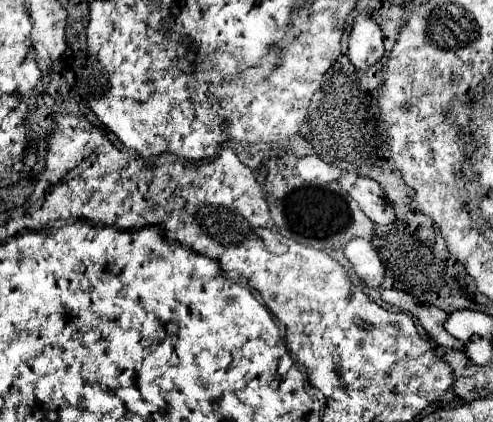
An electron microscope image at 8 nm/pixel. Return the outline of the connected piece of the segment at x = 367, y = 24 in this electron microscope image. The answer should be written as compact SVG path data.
M368 15L356 17L348 43L348 59L352 61L356 71L366 71L368 67L376 65L384 55L380 27Z

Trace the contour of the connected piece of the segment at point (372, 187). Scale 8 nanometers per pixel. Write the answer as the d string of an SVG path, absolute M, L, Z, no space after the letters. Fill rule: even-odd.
M342 173L338 183L352 195L352 199L360 205L360 209L378 225L394 223L396 215L392 205L386 201L382 187L368 177L360 177L354 173Z

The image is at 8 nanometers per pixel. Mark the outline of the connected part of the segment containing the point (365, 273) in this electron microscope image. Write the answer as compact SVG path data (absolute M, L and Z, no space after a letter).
M352 239L344 247L344 255L350 259L354 275L362 279L366 287L380 287L384 283L384 263L370 241Z

